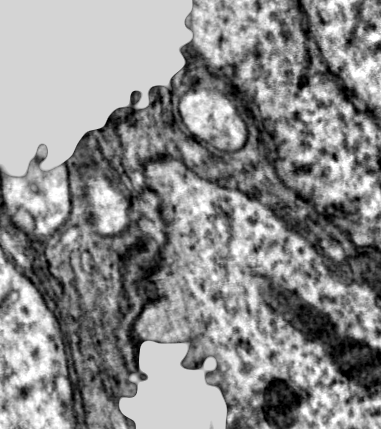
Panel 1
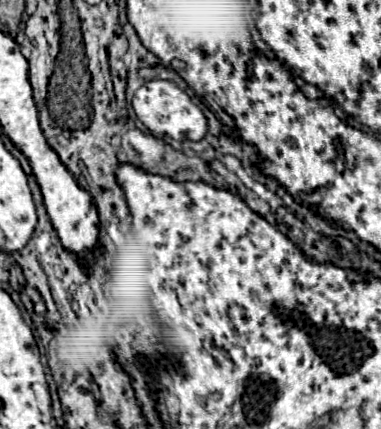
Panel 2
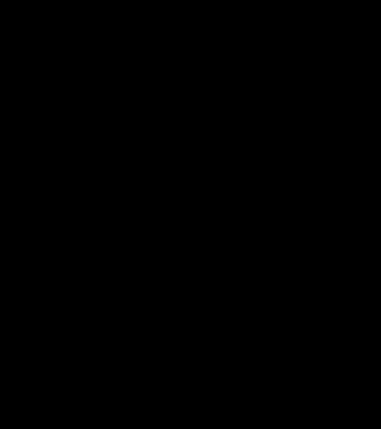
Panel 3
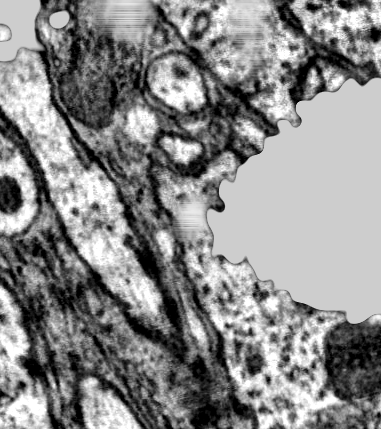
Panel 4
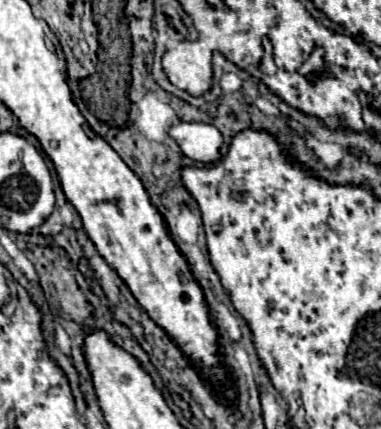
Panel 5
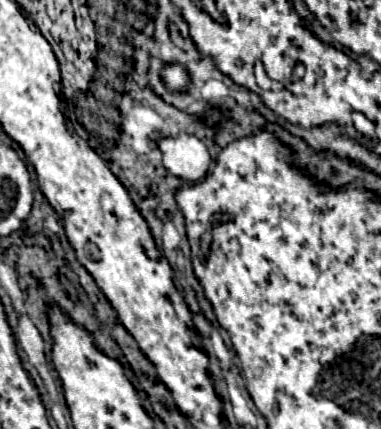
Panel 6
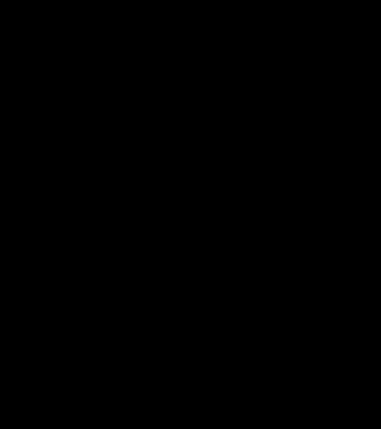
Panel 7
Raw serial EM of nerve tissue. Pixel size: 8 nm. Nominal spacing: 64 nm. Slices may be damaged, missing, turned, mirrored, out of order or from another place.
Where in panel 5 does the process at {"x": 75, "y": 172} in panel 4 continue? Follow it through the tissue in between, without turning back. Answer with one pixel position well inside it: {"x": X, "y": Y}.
{"x": 19, "y": 57}

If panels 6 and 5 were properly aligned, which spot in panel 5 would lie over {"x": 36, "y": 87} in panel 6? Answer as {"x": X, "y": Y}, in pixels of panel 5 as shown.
{"x": 48, "y": 81}

